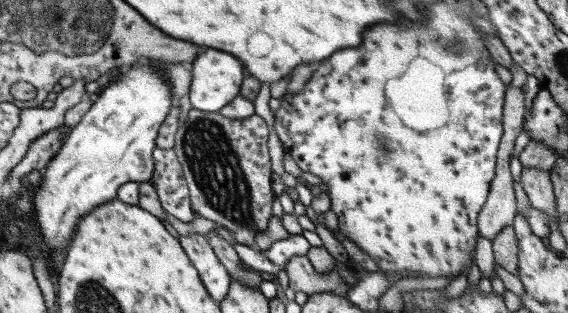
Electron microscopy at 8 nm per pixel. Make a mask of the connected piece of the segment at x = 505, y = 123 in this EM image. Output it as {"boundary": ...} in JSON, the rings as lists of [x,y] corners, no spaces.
{"boundary":[[[512,61],[512,65],[508,67],[512,79],[504,91],[504,107],[502,107],[502,137],[498,141],[498,153],[496,153],[496,175],[490,183],[490,195],[482,207],[482,211],[478,213],[478,233],[480,237],[484,239],[490,239],[494,241],[494,237],[498,237],[498,233],[506,227],[506,225],[512,225],[514,217],[516,217],[516,203],[514,203],[514,183],[512,183],[512,177],[510,177],[510,153],[514,149],[514,141],[516,137],[520,137],[522,133],[522,119],[524,119],[524,89],[526,89],[526,77],[528,73]]]}

